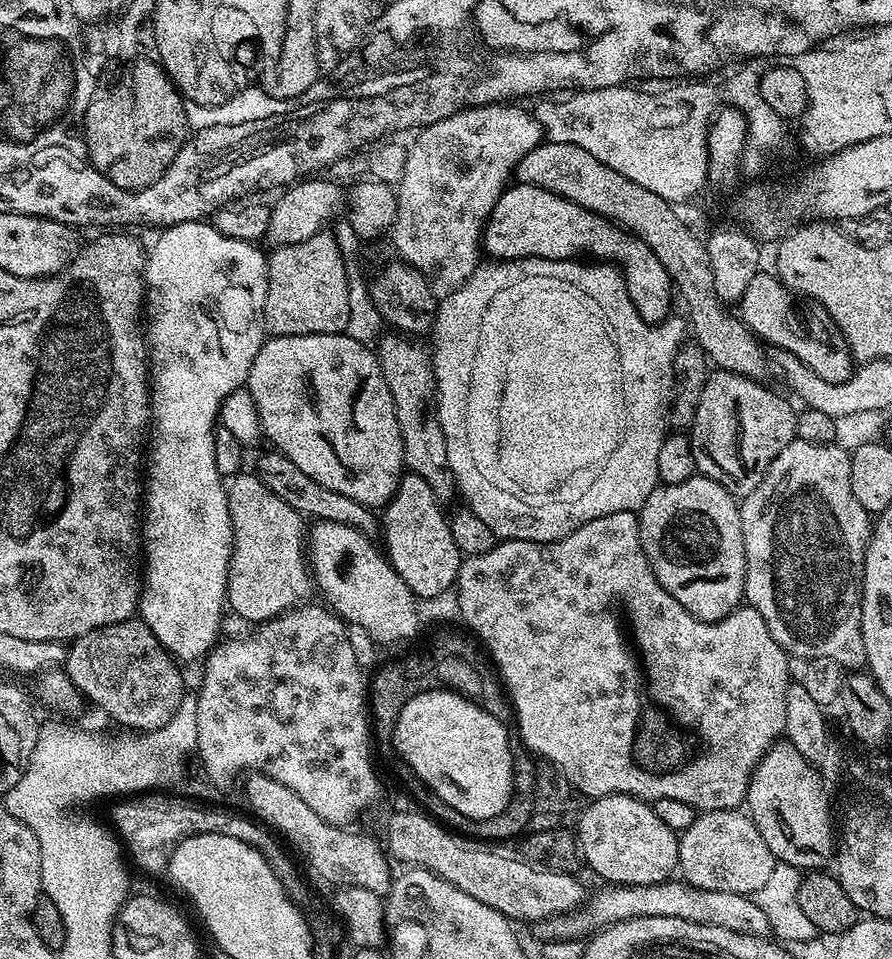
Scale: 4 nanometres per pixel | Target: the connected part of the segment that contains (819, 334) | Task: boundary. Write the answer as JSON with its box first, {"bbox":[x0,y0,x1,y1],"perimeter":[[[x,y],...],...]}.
{"bbox":[738,272,854,384],"perimeter":[[[756,272],[750,286],[746,286],[738,301],[738,315],[744,325],[765,345],[773,344],[776,350],[799,358],[805,366],[814,370],[814,374],[818,374],[818,378],[828,384],[846,382],[852,377],[854,361],[846,338],[840,333],[840,327],[832,321],[821,304],[801,302],[781,282],[779,276],[768,272]]]}

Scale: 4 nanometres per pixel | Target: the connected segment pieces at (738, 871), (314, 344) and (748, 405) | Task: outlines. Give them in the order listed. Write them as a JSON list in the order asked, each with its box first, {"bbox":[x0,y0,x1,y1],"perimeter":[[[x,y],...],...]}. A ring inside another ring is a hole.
[{"bbox":[678,810,778,897],"perimeter":[[[740,810],[700,812],[694,826],[679,833],[678,839],[679,875],[689,885],[706,891],[733,891],[751,897],[770,882],[778,863],[776,856],[770,854],[770,846],[762,842],[762,834],[758,834],[751,816]]]},{"bbox":[247,332,405,510],"perimeter":[[[344,332],[334,334],[294,335],[269,337],[255,356],[248,375],[247,390],[254,398],[256,409],[259,412],[260,426],[263,435],[273,443],[277,451],[290,458],[298,470],[303,470],[310,478],[314,478],[322,486],[330,490],[338,491],[339,494],[352,498],[354,502],[362,503],[371,510],[383,509],[384,505],[392,499],[398,490],[401,476],[405,475],[404,447],[402,446],[402,430],[398,422],[398,414],[394,406],[394,398],[390,394],[390,386],[386,382],[384,372],[380,368],[380,357],[375,351],[372,352],[363,340],[350,338]]]},{"bbox":[690,371,797,498],"perimeter":[[[713,371],[708,377],[706,386],[702,386],[702,394],[698,398],[698,406],[696,407],[696,417],[690,429],[690,439],[692,441],[692,453],[694,454],[694,462],[696,463],[696,471],[699,475],[708,476],[714,482],[722,485],[727,492],[731,492],[737,498],[749,496],[762,482],[762,478],[766,474],[766,470],[774,462],[774,458],[778,458],[778,454],[782,454],[782,450],[786,450],[786,446],[790,446],[792,440],[797,439],[796,434],[796,414],[797,409],[791,408],[782,397],[776,392],[767,392],[763,383],[755,380],[747,380],[744,376],[739,376],[733,372]]]}]

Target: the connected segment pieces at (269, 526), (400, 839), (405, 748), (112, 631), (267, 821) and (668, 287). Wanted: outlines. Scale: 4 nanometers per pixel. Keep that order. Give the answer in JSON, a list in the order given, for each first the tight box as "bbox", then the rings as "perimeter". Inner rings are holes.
[{"bbox":[226,471,314,622],"perimeter":[[[241,471],[226,484],[232,523],[226,604],[246,622],[263,622],[307,601],[314,592],[314,581],[306,555],[305,517],[275,496],[259,475],[249,472]]]},{"bbox":[382,812,586,922],"perimeter":[[[420,812],[394,813],[384,828],[382,844],[393,861],[401,860],[404,866],[415,866],[432,873],[433,877],[462,890],[464,896],[478,898],[480,904],[485,904],[493,912],[501,912],[512,922],[548,920],[551,916],[572,914],[586,900],[584,888],[576,881],[575,875],[537,870],[531,863],[523,864],[512,856],[495,852],[492,849],[495,847],[478,839],[453,834],[432,816],[423,816]]]},{"bbox":[390,690,514,820],"perimeter":[[[443,690],[422,692],[410,698],[398,714],[390,739],[396,743],[396,752],[402,758],[400,760],[424,780],[437,801],[453,807],[468,819],[482,820],[502,814],[514,797],[508,731],[504,722],[480,708],[475,700]]]},{"bbox":[62,618,184,734],"perimeter":[[[139,618],[102,626],[98,630],[90,630],[77,636],[67,649],[67,659],[62,668],[87,703],[89,700],[90,703],[97,704],[110,719],[125,724],[128,730],[139,730],[144,734],[159,733],[175,718],[176,711],[184,700],[184,680],[180,677],[181,669],[177,661],[168,655],[155,634]]]},{"bbox":[244,774,391,896],"perimeter":[[[252,774],[247,779],[244,796],[249,806],[257,812],[255,815],[269,829],[277,833],[285,832],[292,840],[300,840],[301,846],[308,849],[308,856],[318,875],[334,886],[368,889],[381,896],[391,891],[391,863],[377,839],[375,841],[368,836],[348,832],[352,830],[341,825],[326,823],[318,814],[314,814],[314,810],[310,810],[310,806],[306,806],[306,802],[302,802],[302,798],[298,798],[294,790],[282,786],[282,782],[271,780],[263,774]]]},{"bbox":[482,182,673,324],"perimeter":[[[516,182],[504,189],[488,219],[482,248],[496,262],[570,260],[584,257],[595,258],[600,262],[615,262],[623,271],[630,298],[643,320],[648,324],[660,324],[673,311],[672,279],[668,276],[666,266],[658,262],[658,258],[645,246],[644,241],[636,239],[612,220],[589,212],[588,209],[533,184]]]}]

